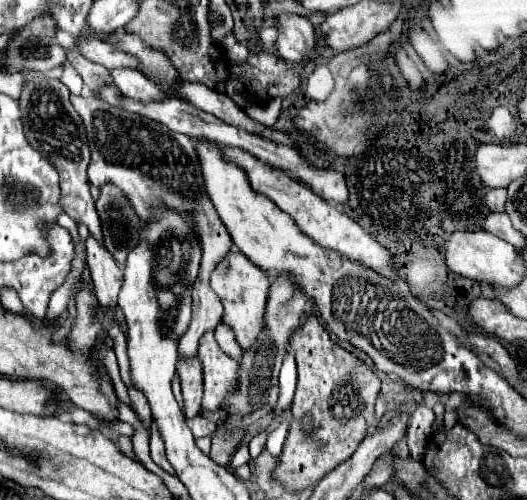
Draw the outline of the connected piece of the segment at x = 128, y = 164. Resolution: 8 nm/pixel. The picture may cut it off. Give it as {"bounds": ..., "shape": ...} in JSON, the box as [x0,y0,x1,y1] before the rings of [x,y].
{"bounds":[71,95,233,359],"shape":[[[71,95],[71,103],[75,111],[85,121],[89,149],[91,149],[91,163],[87,169],[89,183],[95,187],[101,185],[117,185],[125,197],[129,197],[129,203],[133,205],[135,213],[147,221],[149,209],[153,205],[165,205],[169,209],[191,213],[197,221],[197,235],[203,245],[203,259],[199,277],[193,285],[193,319],[189,331],[179,341],[179,353],[183,359],[195,357],[199,339],[203,333],[213,331],[221,323],[223,305],[215,291],[209,287],[209,275],[215,269],[215,265],[229,253],[233,241],[219,219],[213,203],[207,197],[201,167],[195,153],[195,143],[191,137],[185,137],[181,133],[169,131],[165,125],[157,121],[149,123],[135,123],[135,117],[121,107],[113,107],[99,97],[75,97]]]}

